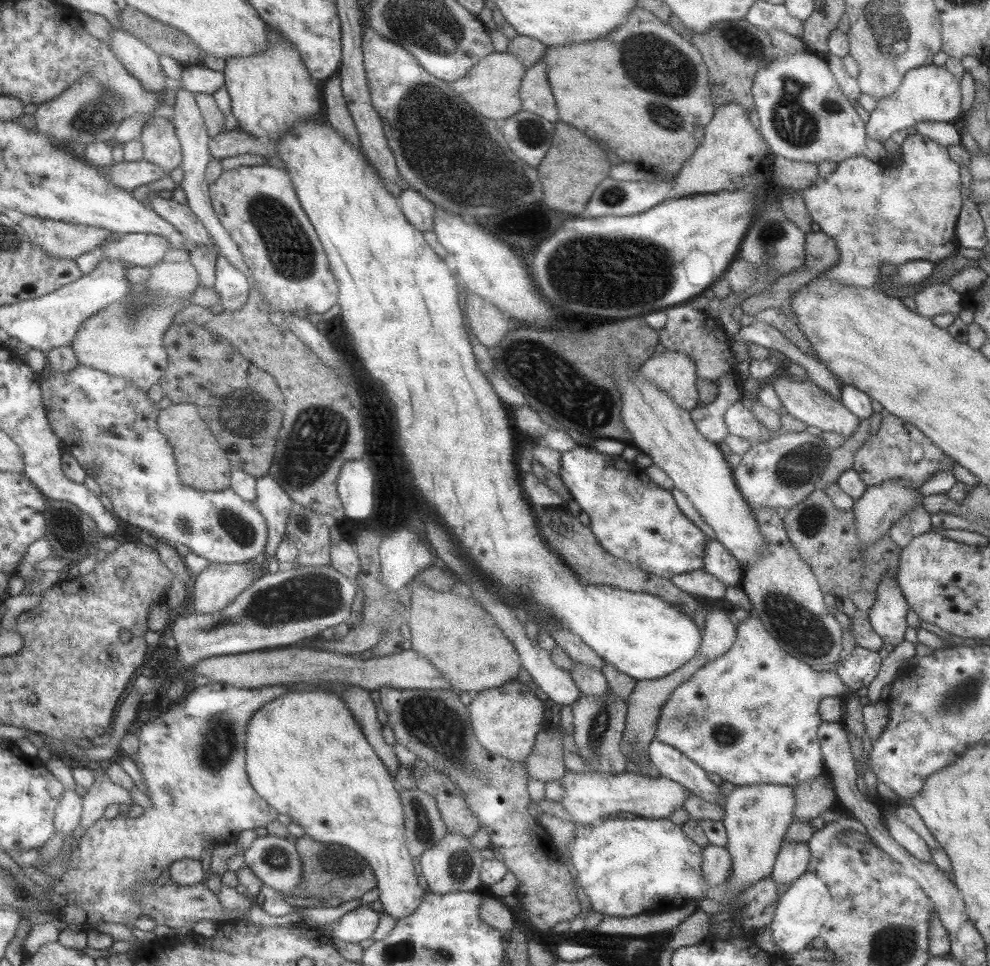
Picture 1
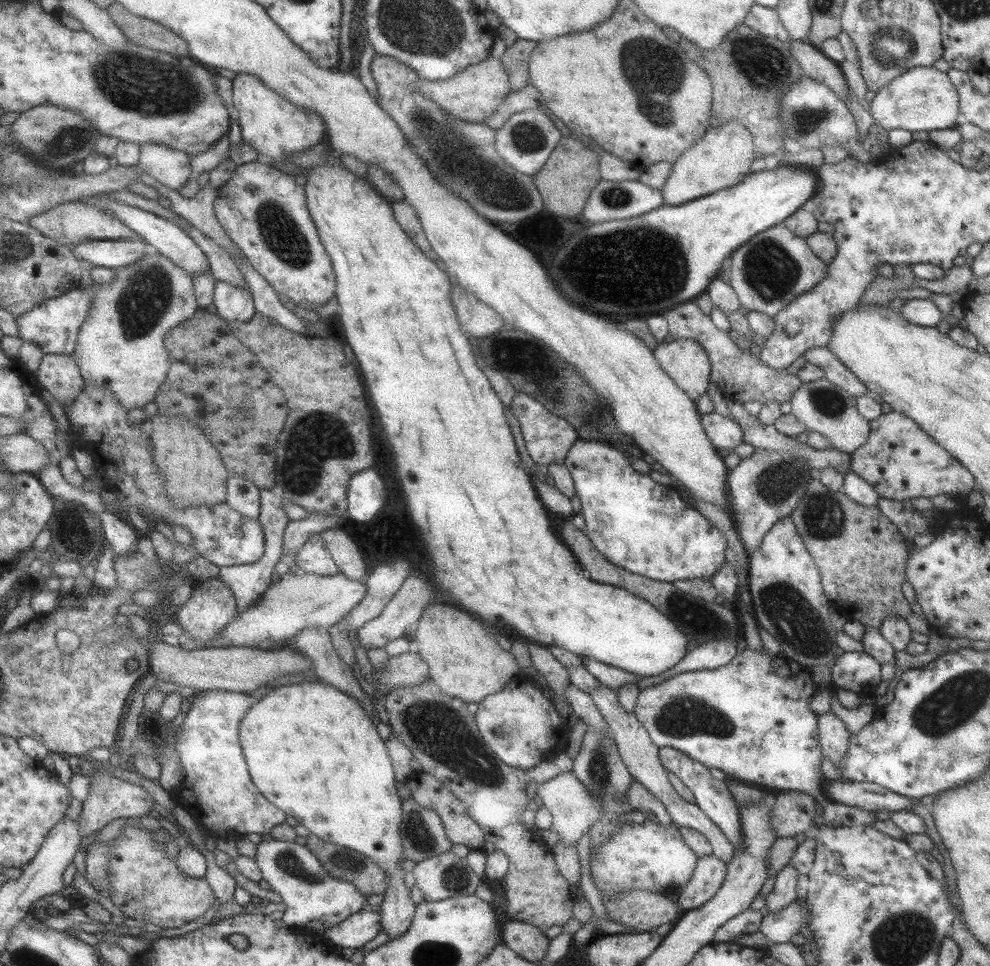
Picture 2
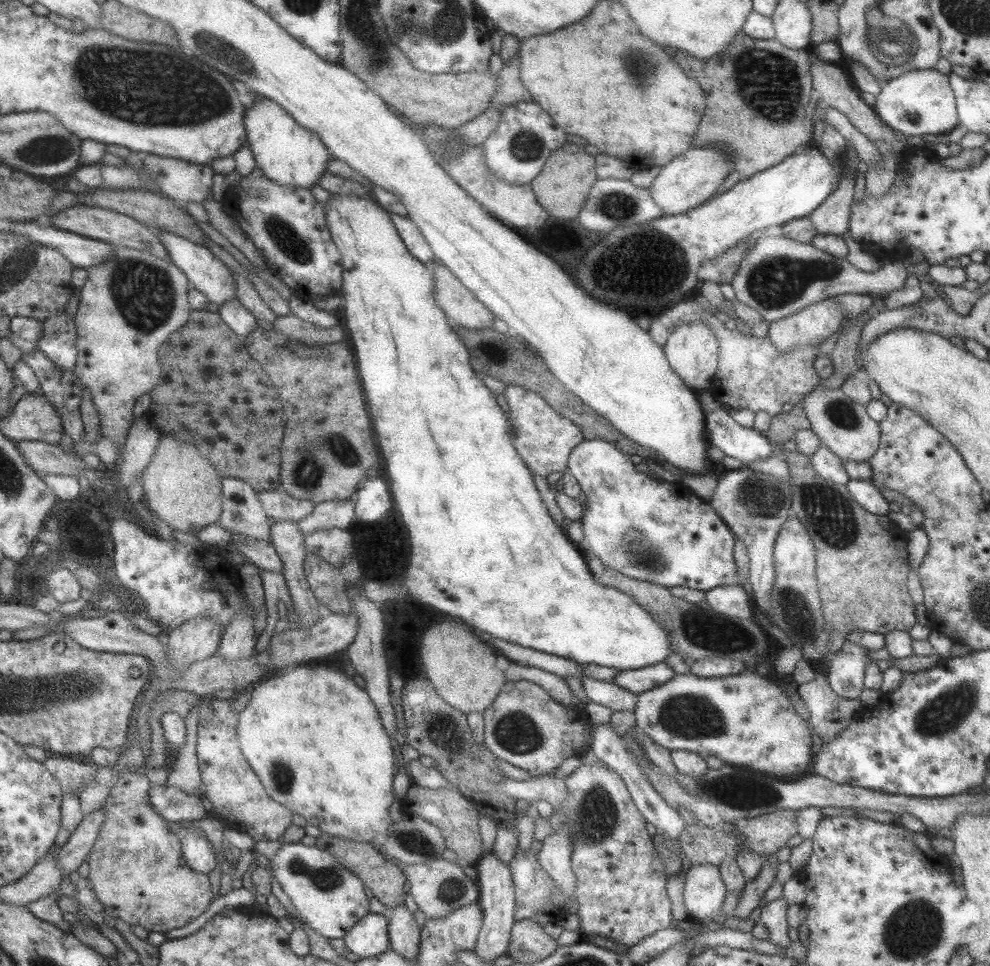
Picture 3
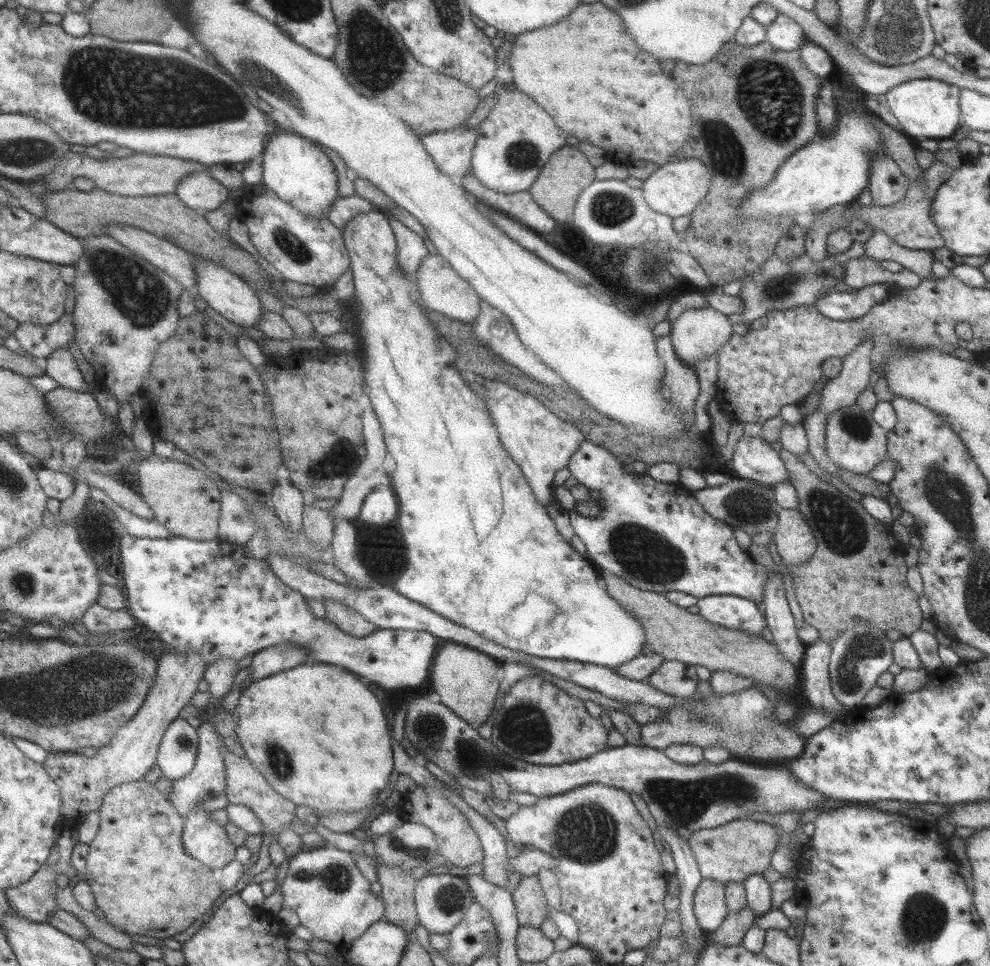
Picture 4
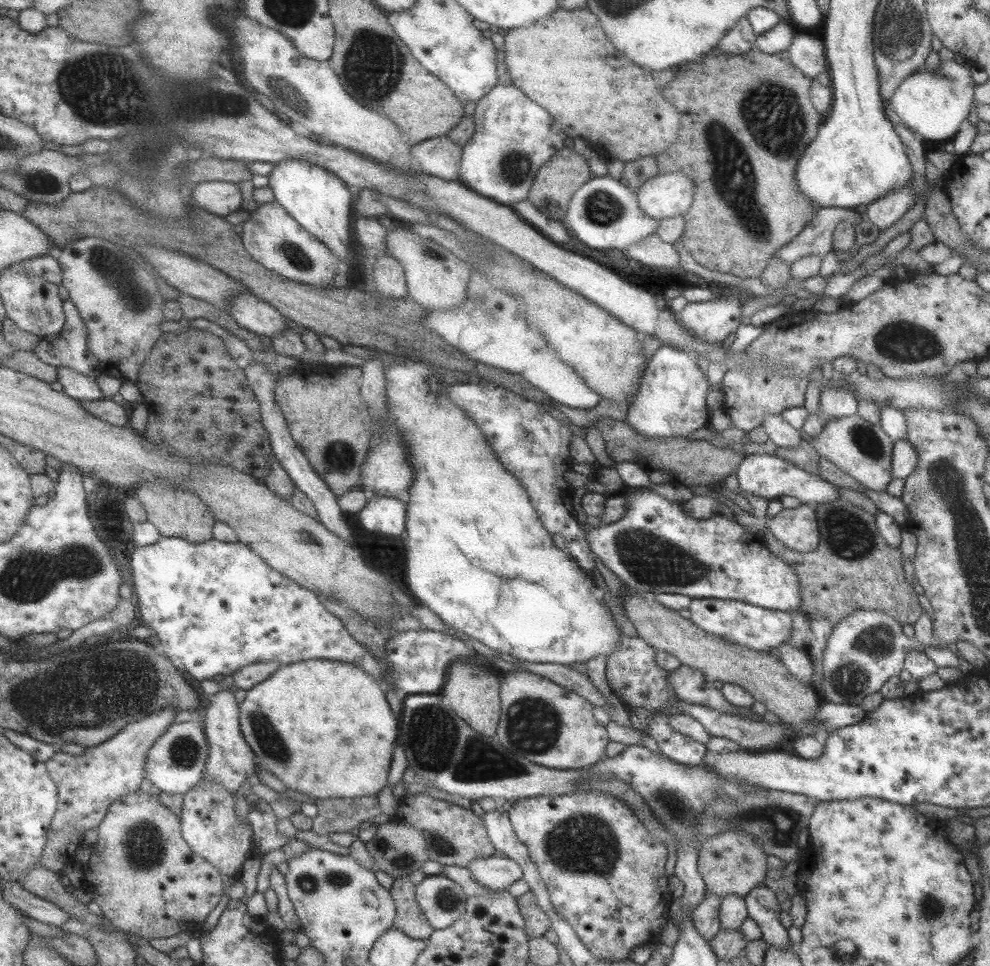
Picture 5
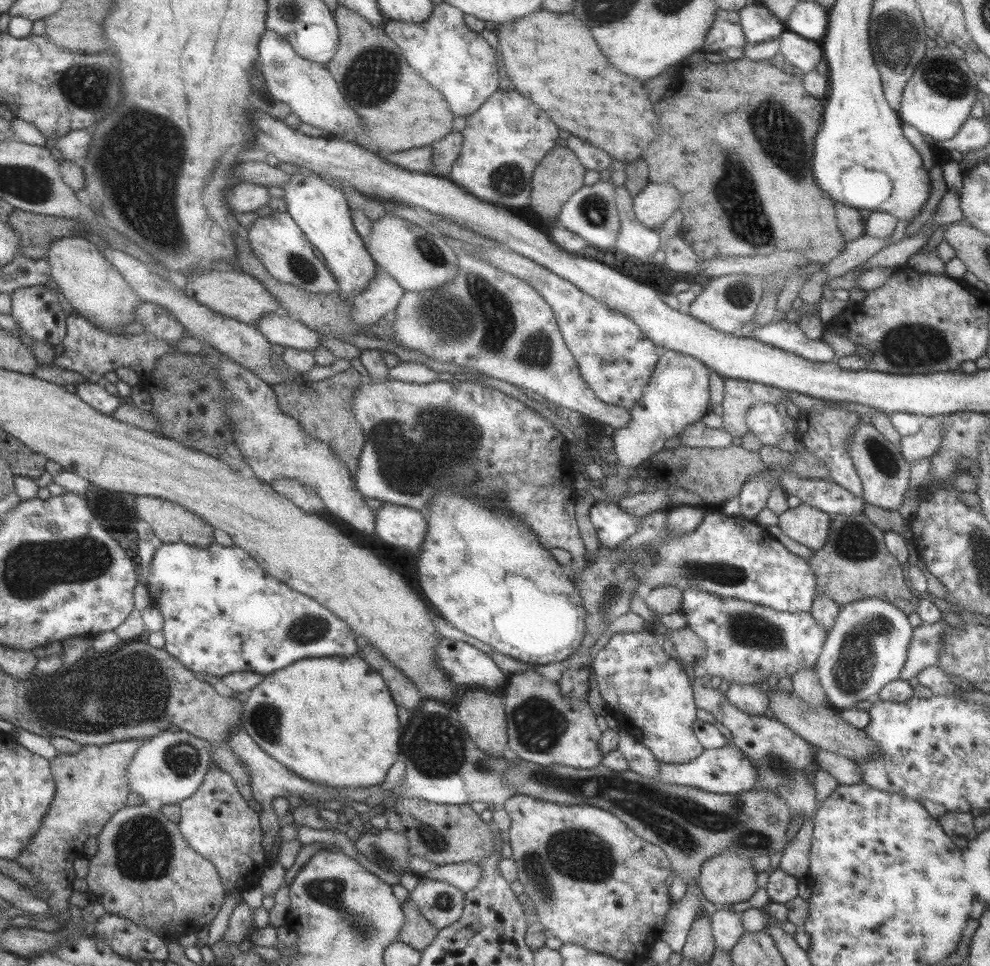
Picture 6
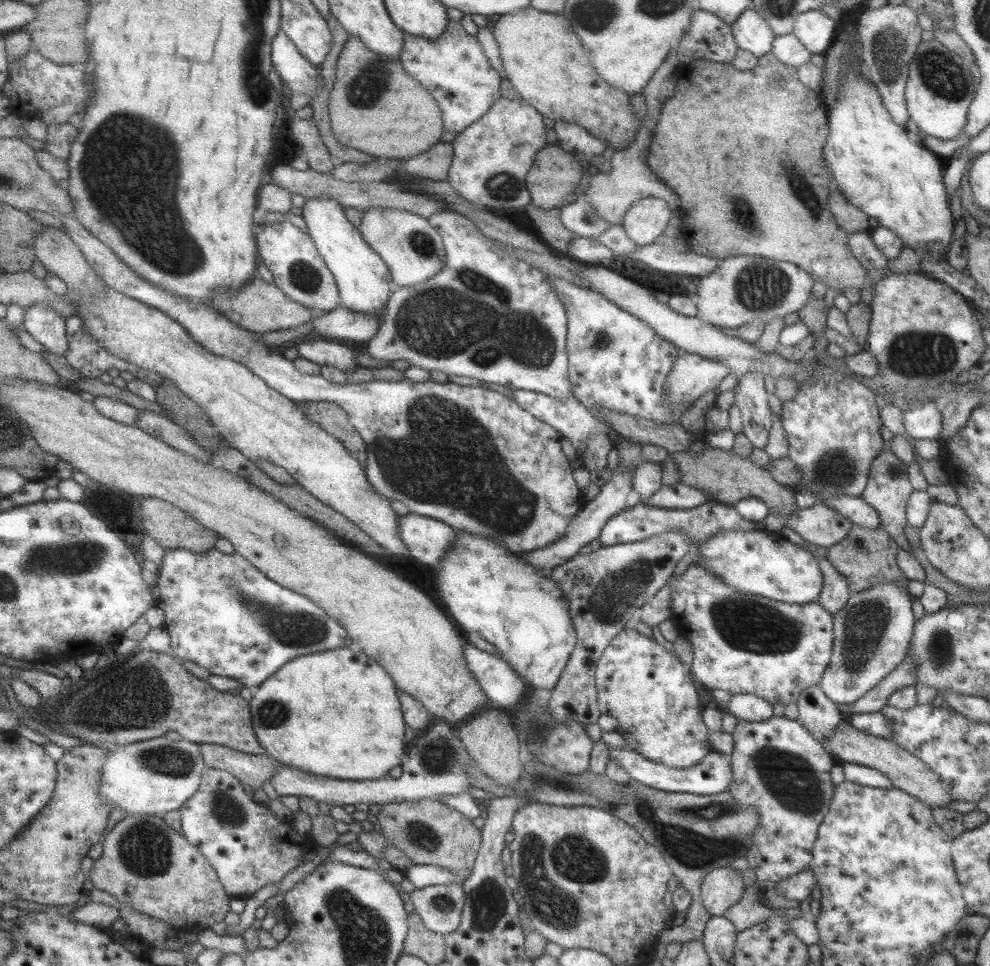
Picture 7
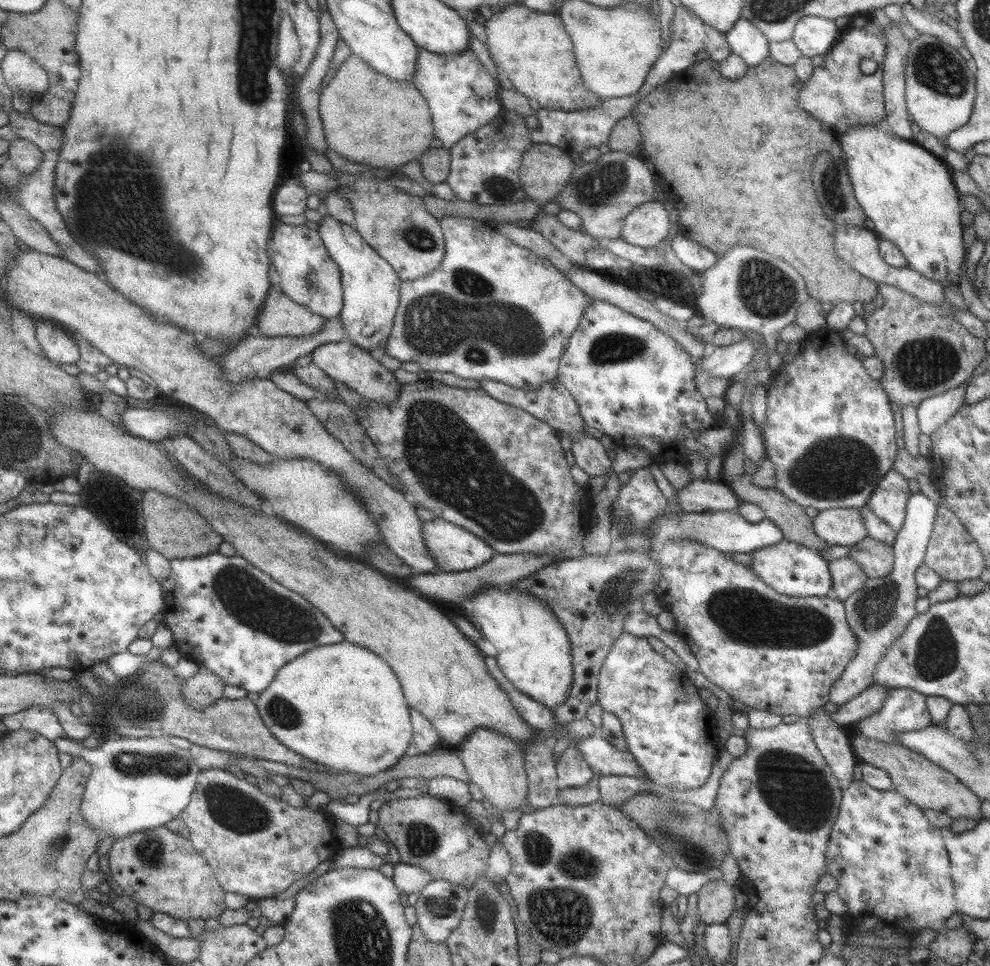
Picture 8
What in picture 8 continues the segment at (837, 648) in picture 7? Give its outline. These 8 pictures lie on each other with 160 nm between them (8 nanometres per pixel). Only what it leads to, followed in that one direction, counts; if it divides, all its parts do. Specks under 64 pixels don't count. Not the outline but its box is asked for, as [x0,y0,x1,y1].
[829,492,936,706]

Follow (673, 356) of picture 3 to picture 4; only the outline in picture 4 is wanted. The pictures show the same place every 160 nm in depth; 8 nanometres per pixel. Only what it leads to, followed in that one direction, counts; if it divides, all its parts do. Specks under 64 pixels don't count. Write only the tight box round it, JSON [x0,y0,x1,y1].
[669,307,733,367]

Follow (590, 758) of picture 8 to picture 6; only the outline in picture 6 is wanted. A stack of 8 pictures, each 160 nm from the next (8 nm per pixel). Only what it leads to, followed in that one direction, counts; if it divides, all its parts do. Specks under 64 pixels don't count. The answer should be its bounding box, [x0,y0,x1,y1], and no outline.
[658,744,758,794]

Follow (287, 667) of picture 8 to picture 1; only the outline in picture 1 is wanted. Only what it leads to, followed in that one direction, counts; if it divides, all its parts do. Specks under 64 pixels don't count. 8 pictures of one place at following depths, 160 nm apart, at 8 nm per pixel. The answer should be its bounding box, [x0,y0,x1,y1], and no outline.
[245,691,430,920]

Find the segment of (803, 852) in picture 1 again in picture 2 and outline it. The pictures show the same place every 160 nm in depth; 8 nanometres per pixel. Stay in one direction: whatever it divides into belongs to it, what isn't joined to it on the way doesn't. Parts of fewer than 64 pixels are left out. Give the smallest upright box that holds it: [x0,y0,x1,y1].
[765,863,797,913]

